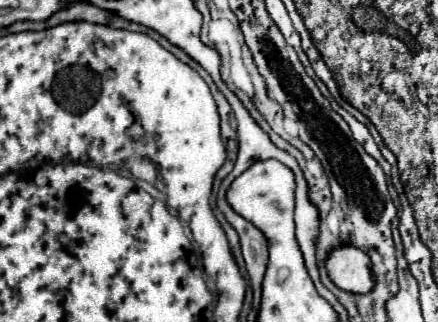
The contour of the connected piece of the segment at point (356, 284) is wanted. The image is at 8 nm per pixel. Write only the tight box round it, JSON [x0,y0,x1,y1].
[326,245,372,295]

